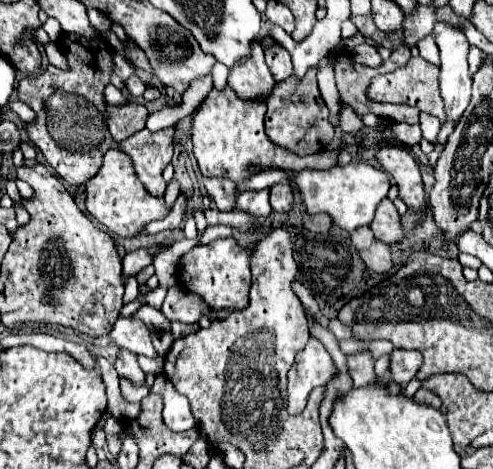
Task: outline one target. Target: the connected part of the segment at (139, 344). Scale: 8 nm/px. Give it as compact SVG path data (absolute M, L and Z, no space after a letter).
M119 317L113 325L113 331L107 337L99 337L93 341L97 347L105 345L117 345L125 347L137 355L155 357L155 349L151 345L149 329L143 321L129 317Z

